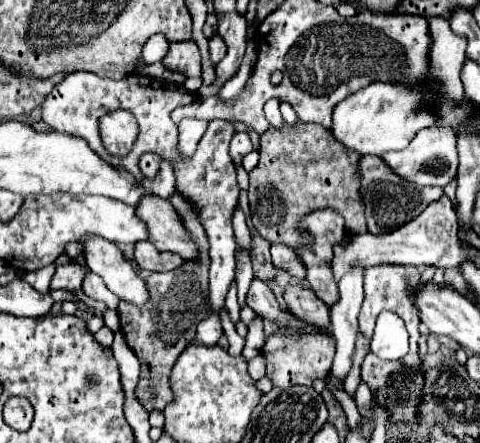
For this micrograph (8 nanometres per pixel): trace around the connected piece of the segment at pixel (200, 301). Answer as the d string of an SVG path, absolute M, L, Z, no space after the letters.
M178 191L172 193L170 203L174 205L176 213L180 215L186 231L190 233L192 241L198 245L198 259L194 261L184 261L182 267L150 275L146 283L150 285L152 301L146 305L146 309L138 309L134 305L126 305L120 301L118 313L120 313L120 323L122 323L122 333L126 335L128 345L134 349L142 363L142 377L138 383L138 399L148 411L154 409L164 409L172 401L172 387L170 387L170 373L172 367L178 359L178 355L192 343L196 325L210 315L210 291L208 291L208 237L206 231L200 223L198 211L194 205L180 195Z

